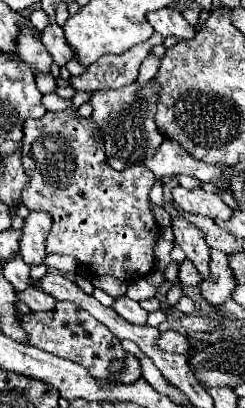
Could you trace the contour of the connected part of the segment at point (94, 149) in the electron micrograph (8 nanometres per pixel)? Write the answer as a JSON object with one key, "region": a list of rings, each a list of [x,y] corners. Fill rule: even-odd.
{"region":[[[76,108],[44,114],[22,126],[22,164],[28,182],[22,190],[22,204],[28,210],[46,210],[52,216],[52,232],[48,236],[48,254],[66,254],[80,260],[96,276],[114,276],[124,282],[144,278],[154,268],[154,244],[158,240],[158,224],[152,214],[150,188],[156,176],[146,166],[130,166],[122,172],[108,164],[104,138],[92,118],[78,116]]]}

